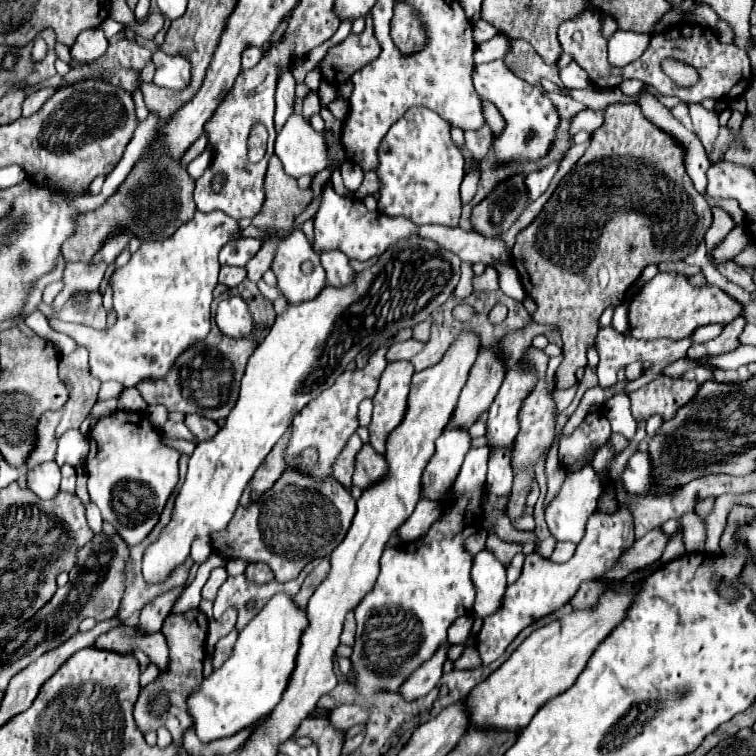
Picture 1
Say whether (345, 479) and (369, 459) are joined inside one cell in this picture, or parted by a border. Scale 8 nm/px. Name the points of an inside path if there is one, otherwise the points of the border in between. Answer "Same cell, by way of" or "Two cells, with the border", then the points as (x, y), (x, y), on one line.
Two cells, with the border (352, 484), (352, 477), (355, 471), (355, 460), (357, 454), (361, 451), (361, 448), (364, 445)

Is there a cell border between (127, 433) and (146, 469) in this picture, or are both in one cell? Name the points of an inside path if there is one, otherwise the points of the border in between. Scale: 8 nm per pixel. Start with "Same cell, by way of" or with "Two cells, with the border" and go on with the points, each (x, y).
Same cell, by way of (135, 451)

